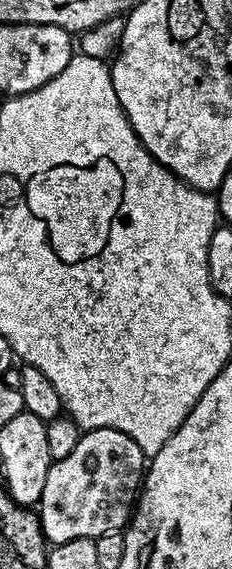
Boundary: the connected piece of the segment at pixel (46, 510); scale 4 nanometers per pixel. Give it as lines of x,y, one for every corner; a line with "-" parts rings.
92,429
83,432
76,447
72,447
72,455
64,455
64,459
54,461
48,471
48,479
44,479
40,502
43,537
51,546
56,546
72,539
95,538
108,535
108,531
125,530
136,508
147,465
148,458
132,439
128,439
128,435
115,429

